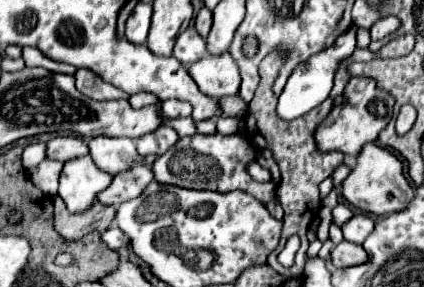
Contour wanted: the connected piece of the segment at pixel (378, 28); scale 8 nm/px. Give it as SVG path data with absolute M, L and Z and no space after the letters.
M381 17L381 19L375 21L373 27L369 29L369 31L371 31L371 39L383 39L385 35L393 33L397 27L399 27L399 21L397 21L395 17Z

